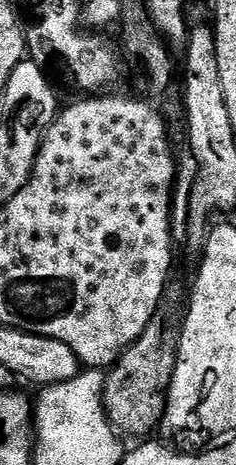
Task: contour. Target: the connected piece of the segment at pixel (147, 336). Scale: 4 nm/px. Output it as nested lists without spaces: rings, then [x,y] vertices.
[[[160,319],[151,321],[146,327],[146,331],[142,331],[142,335],[137,341],[120,354],[120,358],[116,360],[115,365],[111,369],[107,370],[104,378],[104,409],[108,413],[108,422],[121,435],[127,435],[129,433],[132,437],[140,437],[136,439],[147,438],[151,434],[148,432],[151,429],[153,432],[159,426],[160,420],[164,417],[164,402],[168,392],[168,385],[172,381],[174,367],[176,366],[178,337],[173,330],[171,333],[163,325],[162,321]]]

